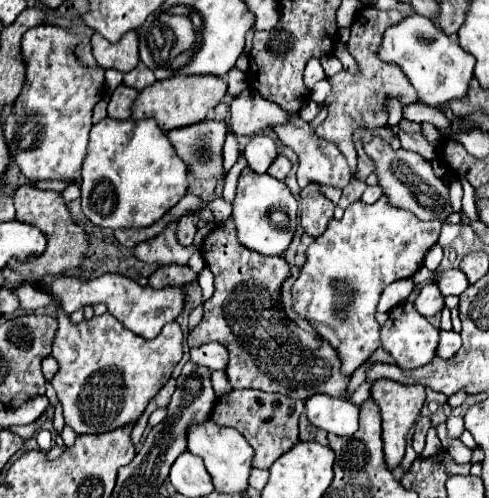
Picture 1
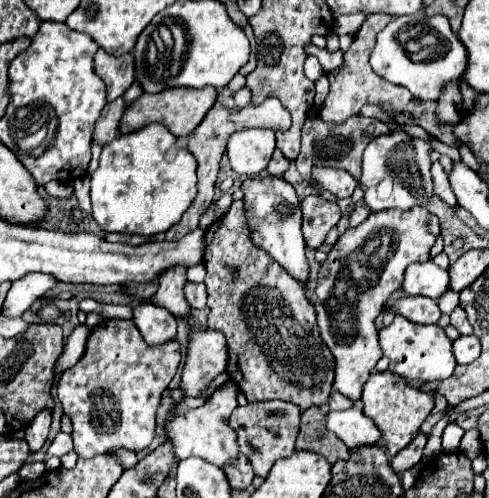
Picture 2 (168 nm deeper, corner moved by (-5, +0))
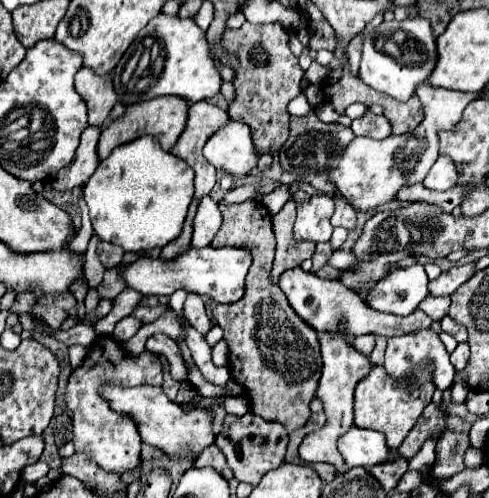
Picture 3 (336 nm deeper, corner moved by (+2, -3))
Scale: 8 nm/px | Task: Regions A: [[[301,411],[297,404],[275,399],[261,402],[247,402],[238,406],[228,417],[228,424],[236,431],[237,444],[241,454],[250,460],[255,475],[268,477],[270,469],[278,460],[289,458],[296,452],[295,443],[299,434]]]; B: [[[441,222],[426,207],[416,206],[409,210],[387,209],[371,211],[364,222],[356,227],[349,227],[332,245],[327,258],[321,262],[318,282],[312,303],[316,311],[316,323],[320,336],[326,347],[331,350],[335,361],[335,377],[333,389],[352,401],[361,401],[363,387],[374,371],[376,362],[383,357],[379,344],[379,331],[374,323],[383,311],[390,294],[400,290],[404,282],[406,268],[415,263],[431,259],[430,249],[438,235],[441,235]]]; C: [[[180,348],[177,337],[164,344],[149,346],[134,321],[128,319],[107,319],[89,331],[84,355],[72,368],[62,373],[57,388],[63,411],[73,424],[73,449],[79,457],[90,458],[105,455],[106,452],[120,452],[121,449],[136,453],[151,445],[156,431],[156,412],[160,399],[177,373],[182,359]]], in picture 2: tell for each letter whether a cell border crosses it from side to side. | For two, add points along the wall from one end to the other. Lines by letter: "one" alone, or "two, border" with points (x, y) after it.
A: one
B: one
C: one

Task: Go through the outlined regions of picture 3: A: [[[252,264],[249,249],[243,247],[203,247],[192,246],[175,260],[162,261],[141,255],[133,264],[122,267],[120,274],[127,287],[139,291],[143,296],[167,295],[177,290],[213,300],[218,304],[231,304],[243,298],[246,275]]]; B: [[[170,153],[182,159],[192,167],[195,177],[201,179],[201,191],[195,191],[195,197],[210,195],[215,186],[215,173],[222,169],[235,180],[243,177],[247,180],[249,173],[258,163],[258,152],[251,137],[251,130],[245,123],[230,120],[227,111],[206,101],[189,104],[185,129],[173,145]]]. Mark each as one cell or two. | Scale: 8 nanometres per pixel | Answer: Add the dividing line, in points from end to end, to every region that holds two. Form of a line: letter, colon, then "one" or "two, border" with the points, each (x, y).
A: one
B: two, border (229, 120), (221, 125), (202, 146), (202, 156), (215, 170)

